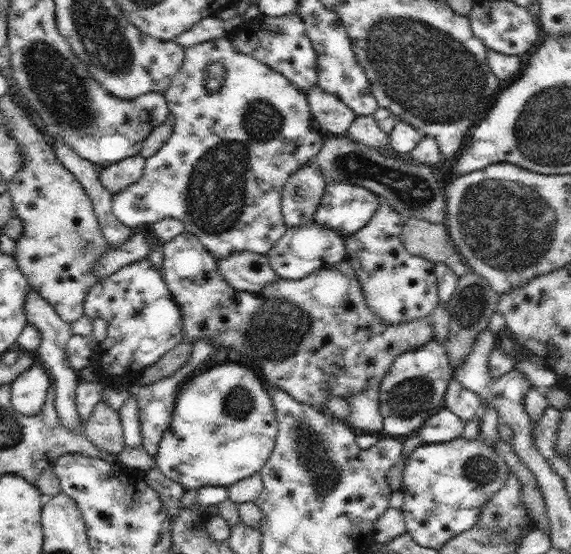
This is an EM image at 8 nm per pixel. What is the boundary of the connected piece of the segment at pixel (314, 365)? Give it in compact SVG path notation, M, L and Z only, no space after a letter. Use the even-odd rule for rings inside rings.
M183 232L163 244L163 279L177 302L182 315L182 341L194 344L202 337L212 339L216 345L231 347L239 353L251 351L251 367L259 369L270 388L278 388L291 395L299 403L307 403L325 409L325 401L331 396L349 399L361 390L374 392L383 377L405 351L425 345L434 337L429 317L405 323L383 323L365 303L362 287L353 266L341 261L336 266L313 271L303 279L278 277L261 291L249 293L233 289L217 271L218 262L206 251L199 238ZM355 345L355 365L345 365L343 351Z

